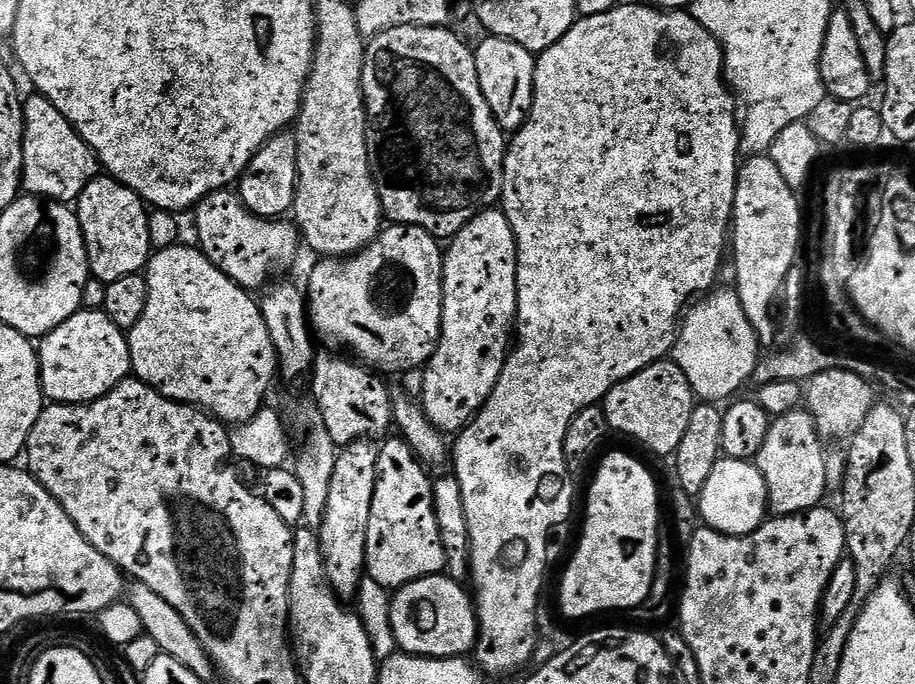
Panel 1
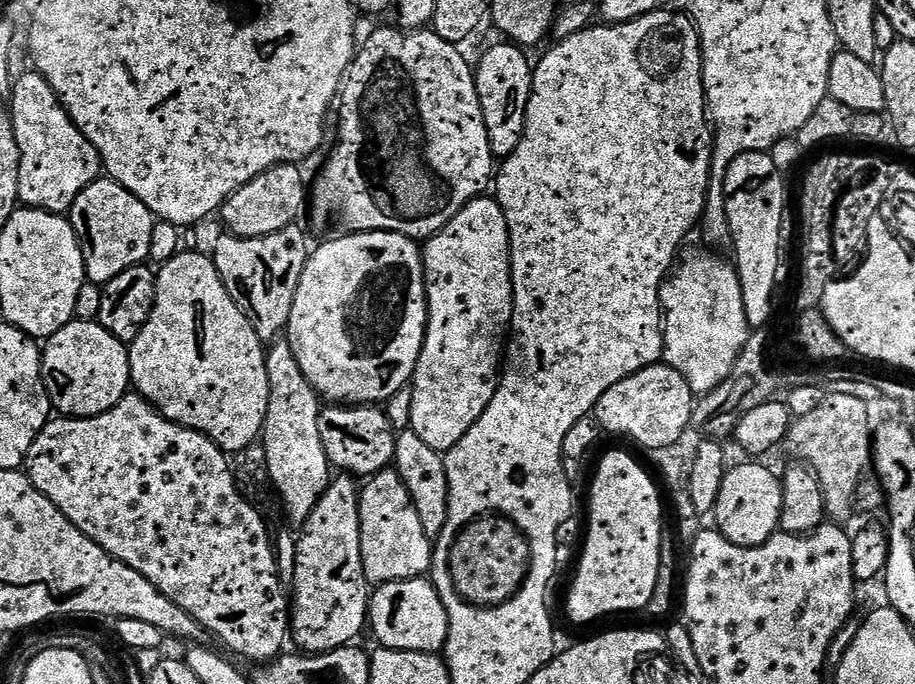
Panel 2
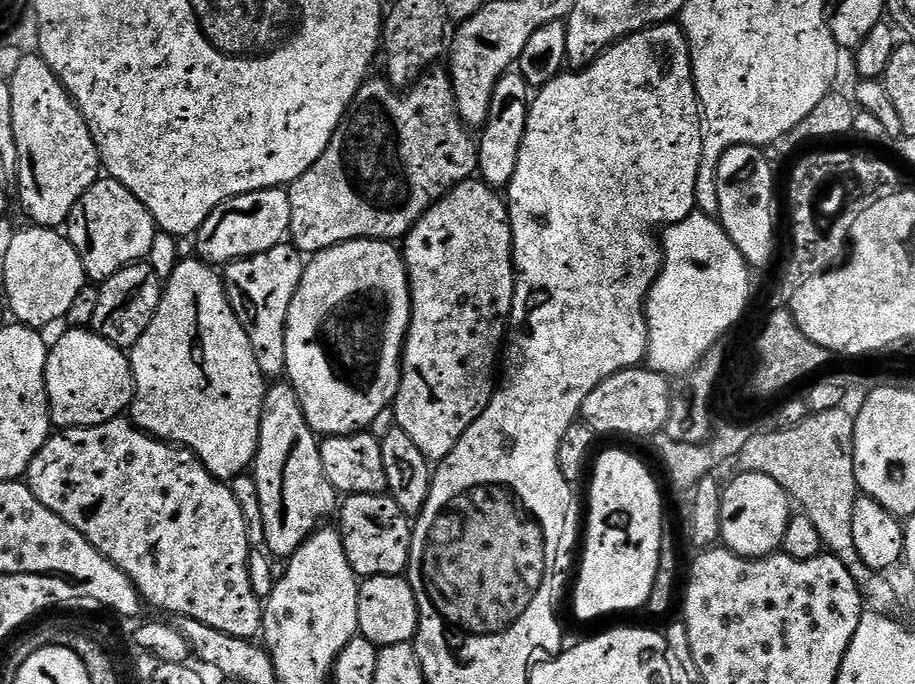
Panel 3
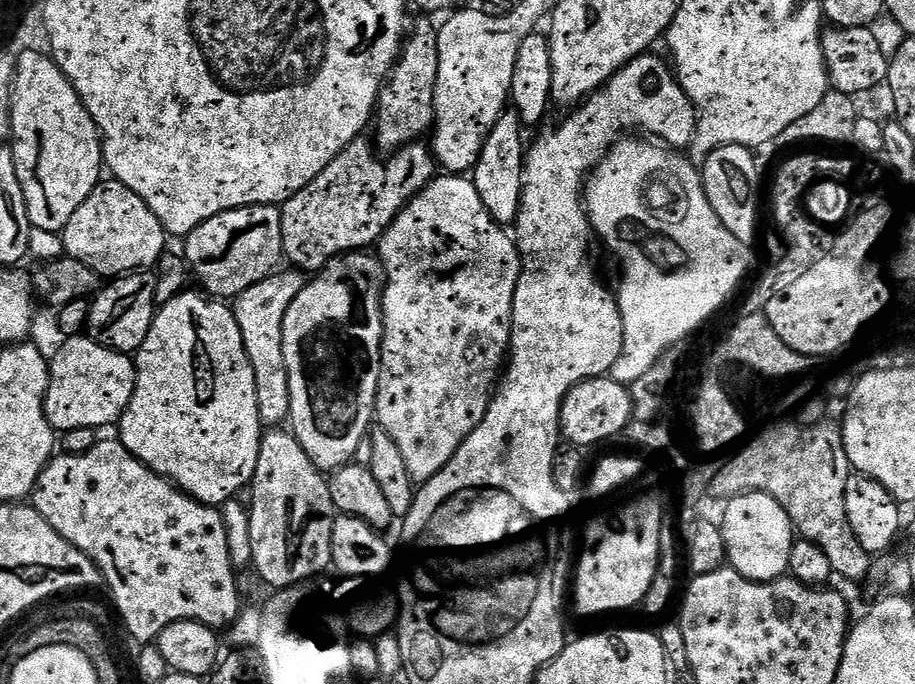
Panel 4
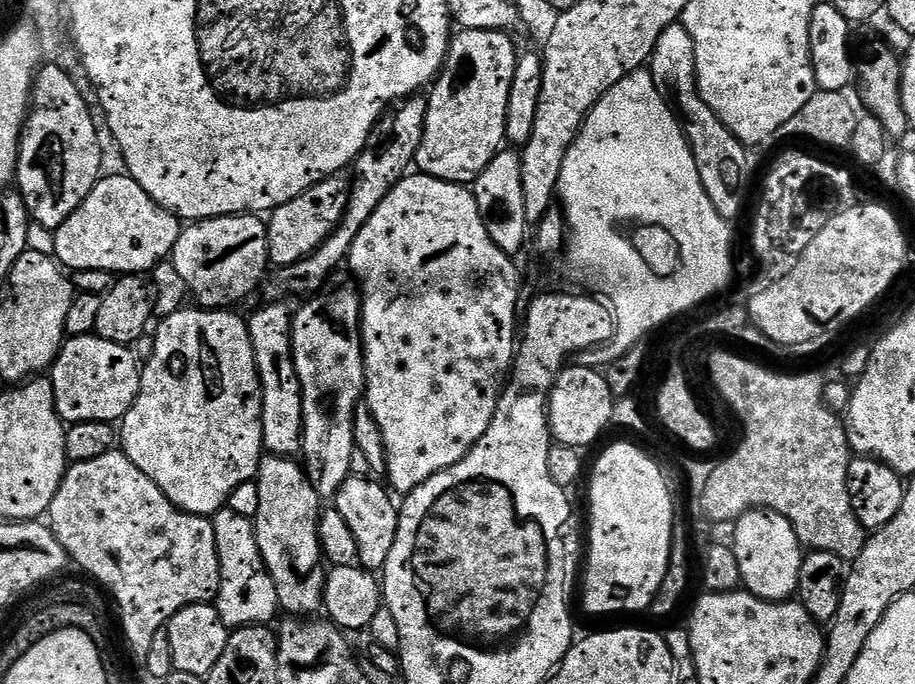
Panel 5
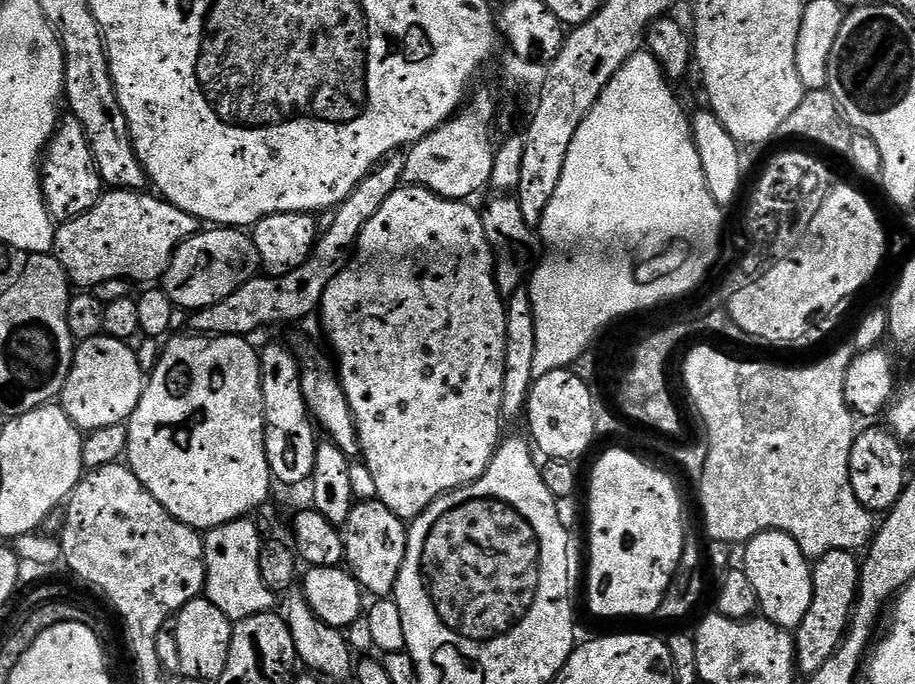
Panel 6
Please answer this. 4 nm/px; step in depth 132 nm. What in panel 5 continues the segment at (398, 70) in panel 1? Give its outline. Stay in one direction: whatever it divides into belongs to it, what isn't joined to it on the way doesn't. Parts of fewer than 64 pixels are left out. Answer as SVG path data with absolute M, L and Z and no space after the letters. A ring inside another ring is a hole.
M339 175L329 176L306 190L298 198L278 206L267 217L268 225L268 259L273 265L287 266L305 260L316 251L322 242L336 231L344 212L348 208L349 181Z

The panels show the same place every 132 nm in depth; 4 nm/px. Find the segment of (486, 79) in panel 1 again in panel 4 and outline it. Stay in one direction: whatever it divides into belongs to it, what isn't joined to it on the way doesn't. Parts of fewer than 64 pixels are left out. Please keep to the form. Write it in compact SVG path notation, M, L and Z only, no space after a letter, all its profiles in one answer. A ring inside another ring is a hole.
M514 108L505 109L487 136L486 145L472 171L472 181L483 204L496 221L505 226L515 223L524 189L524 158L526 142L522 140L524 125Z

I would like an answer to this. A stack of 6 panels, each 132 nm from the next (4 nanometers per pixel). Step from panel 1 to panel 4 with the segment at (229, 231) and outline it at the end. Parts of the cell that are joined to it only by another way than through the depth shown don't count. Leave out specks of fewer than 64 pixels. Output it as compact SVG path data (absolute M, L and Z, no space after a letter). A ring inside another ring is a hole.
M277 270L271 276L254 282L234 298L234 311L250 366L254 366L254 394L258 394L258 414L261 425L280 426L289 419L290 374L286 374L286 354L282 354L282 326L290 302L304 289L306 276L303 271Z

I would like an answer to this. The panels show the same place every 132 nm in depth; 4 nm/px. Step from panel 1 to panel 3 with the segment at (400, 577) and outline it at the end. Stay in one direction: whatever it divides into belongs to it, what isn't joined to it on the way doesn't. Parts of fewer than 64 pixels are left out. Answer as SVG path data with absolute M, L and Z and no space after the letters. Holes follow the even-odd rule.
M380 493L345 495L338 508L338 531L346 546L346 556L357 577L404 576L414 559L414 524L394 498Z

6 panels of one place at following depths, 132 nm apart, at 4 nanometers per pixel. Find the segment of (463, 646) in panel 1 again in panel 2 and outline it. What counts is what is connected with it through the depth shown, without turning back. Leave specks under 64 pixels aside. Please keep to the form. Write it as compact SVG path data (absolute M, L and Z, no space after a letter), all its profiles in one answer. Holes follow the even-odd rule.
M431 579L399 580L381 584L368 601L368 624L381 648L403 652L439 653L448 637L448 615Z

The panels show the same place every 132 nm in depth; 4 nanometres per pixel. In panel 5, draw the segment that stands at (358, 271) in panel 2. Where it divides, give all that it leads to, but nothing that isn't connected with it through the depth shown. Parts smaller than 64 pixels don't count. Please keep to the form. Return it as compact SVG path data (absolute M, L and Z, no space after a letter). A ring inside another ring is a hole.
M340 288L337 292L328 291L321 291L307 302L301 303L304 305L298 310L295 309L292 317L292 357L296 362L298 378L306 389L302 456L308 459L307 478L320 500L324 502L335 501L339 488L353 475L352 452L354 456L357 446L352 427L356 410L361 407L364 395L364 346L360 327L361 297L348 288Z

